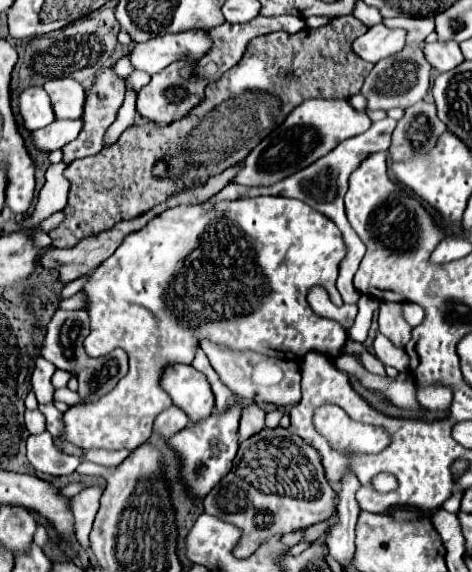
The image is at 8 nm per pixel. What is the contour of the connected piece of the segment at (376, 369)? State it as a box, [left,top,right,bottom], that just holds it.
[359,351,385,375]

